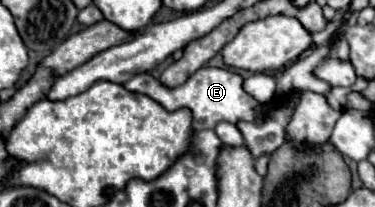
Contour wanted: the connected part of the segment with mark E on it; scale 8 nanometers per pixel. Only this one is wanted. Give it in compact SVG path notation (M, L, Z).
M201 68L193 76L189 76L187 82L183 82L181 86L175 86L175 88L163 86L149 72L141 72L141 74L133 76L123 86L131 92L145 94L145 96L153 98L155 102L159 102L169 112L179 110L179 108L189 108L193 112L193 128L195 130L209 130L209 128L215 128L217 122L235 124L237 120L247 120L247 122L255 120L255 106L259 102L253 100L253 96L249 96L243 90L241 82L243 82L243 78L239 74L227 70L227 68Z

